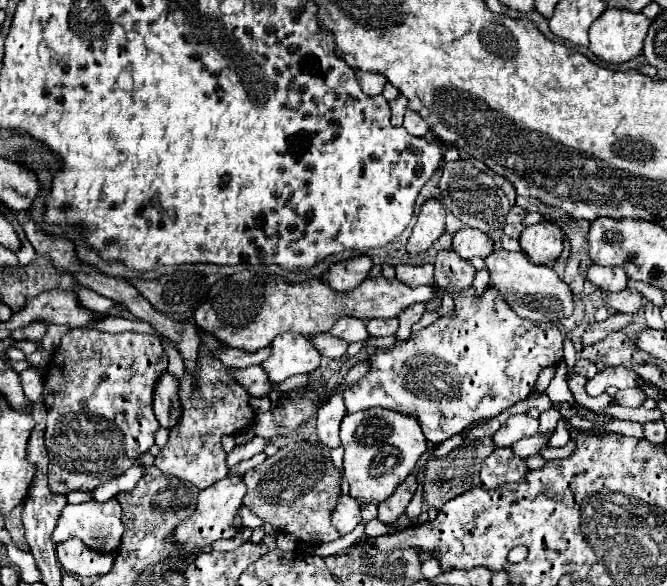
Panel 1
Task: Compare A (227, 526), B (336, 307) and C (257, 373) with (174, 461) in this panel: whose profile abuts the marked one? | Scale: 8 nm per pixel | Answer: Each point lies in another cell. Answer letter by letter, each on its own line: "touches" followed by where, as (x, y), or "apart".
A: touches (214, 483)
B: touches (215, 337)
C: touches (240, 383)

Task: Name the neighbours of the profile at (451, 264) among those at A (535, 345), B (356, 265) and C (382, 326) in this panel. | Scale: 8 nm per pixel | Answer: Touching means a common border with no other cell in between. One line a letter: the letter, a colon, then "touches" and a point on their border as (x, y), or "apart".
A: touches (462, 289)
B: apart
C: apart

